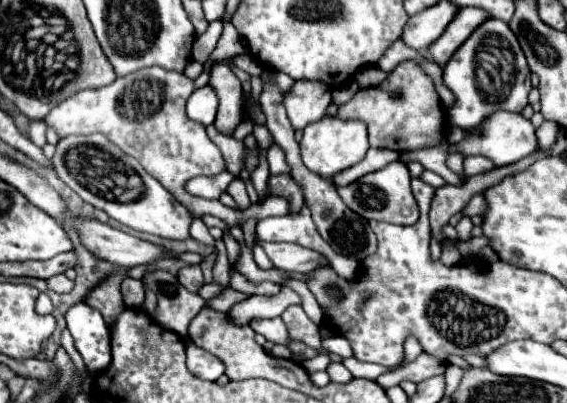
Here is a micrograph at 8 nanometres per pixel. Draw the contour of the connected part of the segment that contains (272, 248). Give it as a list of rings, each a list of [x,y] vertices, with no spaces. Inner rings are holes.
[[[260,243],[276,269],[290,273],[308,273],[322,263],[322,255],[294,243]]]

